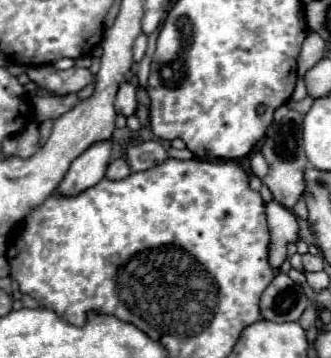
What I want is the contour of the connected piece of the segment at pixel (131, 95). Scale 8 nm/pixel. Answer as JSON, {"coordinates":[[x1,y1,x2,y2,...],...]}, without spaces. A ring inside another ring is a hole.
{"coordinates":[[123,83,119,87,117,99,115,99,115,109,117,109,117,113,121,113,125,117,135,115,135,111,137,111,137,89,131,83]]}

